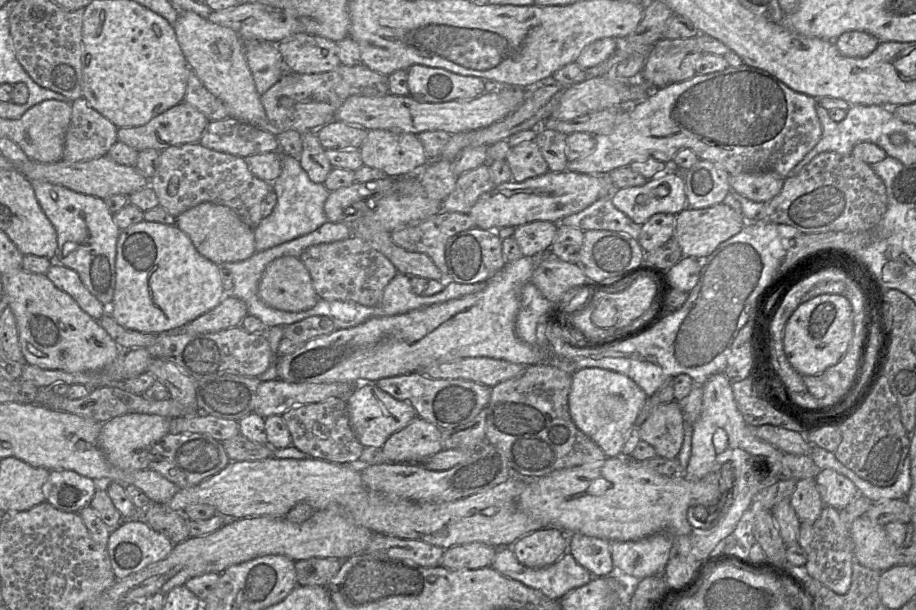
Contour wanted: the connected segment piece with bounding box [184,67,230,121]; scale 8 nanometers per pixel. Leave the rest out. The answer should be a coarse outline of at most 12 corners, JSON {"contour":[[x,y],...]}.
{"contour":[[190,67],[184,101],[209,121],[230,116]]}

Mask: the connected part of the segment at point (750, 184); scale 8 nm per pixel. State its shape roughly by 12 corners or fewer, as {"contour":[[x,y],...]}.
{"contour":[[769,172],[730,175],[732,192],[754,202],[778,195],[785,178]]}

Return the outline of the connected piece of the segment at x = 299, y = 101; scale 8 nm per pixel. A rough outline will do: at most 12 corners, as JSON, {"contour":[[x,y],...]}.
{"contour":[[363,63],[286,71],[261,95],[276,136],[314,132],[348,97],[388,93]]}

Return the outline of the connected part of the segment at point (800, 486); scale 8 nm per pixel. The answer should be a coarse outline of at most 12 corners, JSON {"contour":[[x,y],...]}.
{"contour":[[815,478],[798,480],[789,500],[804,523],[824,507]]}

